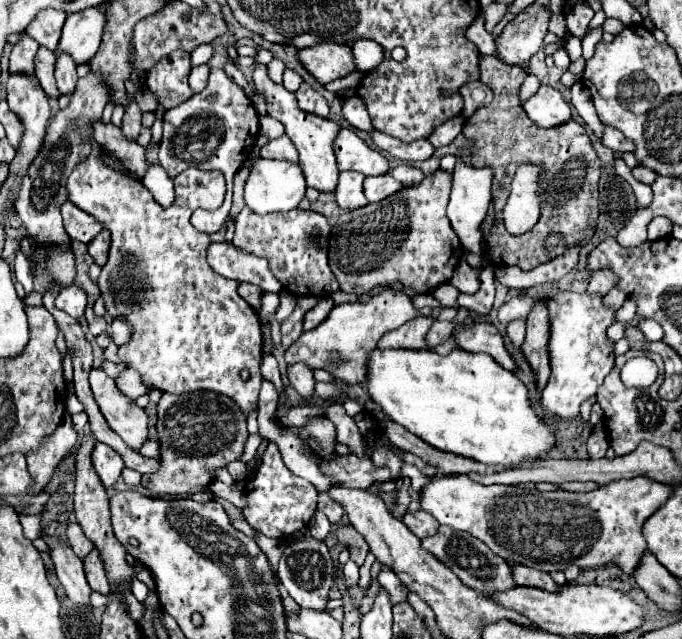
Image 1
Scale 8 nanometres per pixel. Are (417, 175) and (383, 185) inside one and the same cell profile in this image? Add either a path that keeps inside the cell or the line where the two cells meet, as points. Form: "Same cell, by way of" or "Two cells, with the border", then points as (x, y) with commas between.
Two cells, with the border (389, 172), (390, 175), (393, 176), (393, 178), (397, 180), (398, 183), (401, 183), (404, 187)

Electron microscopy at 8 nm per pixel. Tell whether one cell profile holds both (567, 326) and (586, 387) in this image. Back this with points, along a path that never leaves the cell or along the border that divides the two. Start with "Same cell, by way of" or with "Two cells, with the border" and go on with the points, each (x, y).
Same cell, by way of (569, 354)

